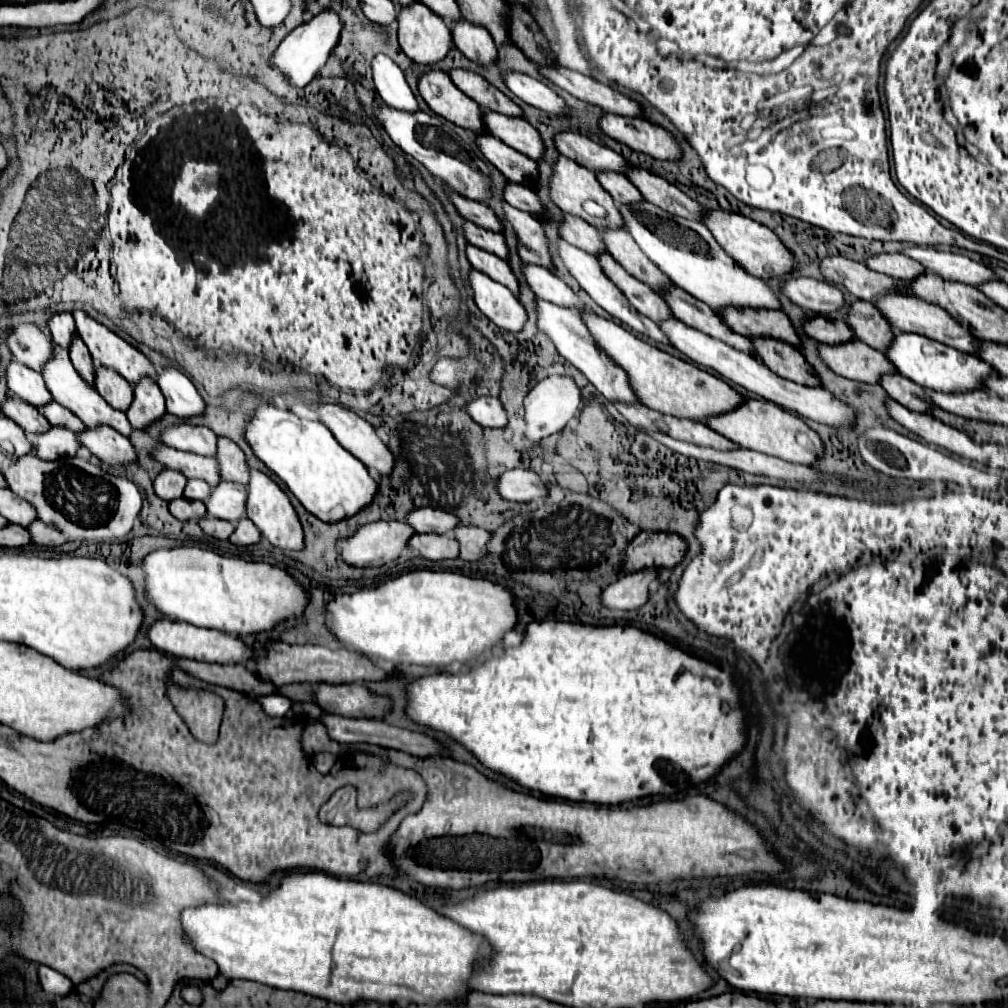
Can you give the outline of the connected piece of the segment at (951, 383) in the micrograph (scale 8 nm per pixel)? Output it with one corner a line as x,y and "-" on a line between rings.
896,333
892,347
886,351
886,357
894,363
900,375
912,379
914,383
934,389
934,391
956,391
964,393
966,389
982,389
984,381
992,375
998,375
992,365
986,365
980,357
962,353
958,349
952,349
948,345
942,345
938,341
930,341
928,337
914,335
914,333

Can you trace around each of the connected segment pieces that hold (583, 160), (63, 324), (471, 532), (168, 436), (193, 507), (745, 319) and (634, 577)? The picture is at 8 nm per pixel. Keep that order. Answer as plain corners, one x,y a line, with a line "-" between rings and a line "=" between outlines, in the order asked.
558,133
556,147
564,157
570,157
578,165
586,165
586,169
592,169
594,173
598,173
598,169
612,169
614,173
626,175
630,169
630,163
622,155
590,141
584,135
=
58,313
58,315
54,315
50,319
50,323
48,323
48,329
50,329
52,339
58,345
62,345
64,349
70,349
70,341
78,335
74,319
72,319
70,313
=
458,527
454,537
460,541
460,559
478,561
486,555
486,545
490,543
490,531
478,527
=
186,423
166,429
162,439
166,445
174,449
182,449
198,455
210,455
210,457
214,457
216,441
218,441
218,437
208,427
192,427
=
176,499
170,501
170,513
180,521
200,521
206,517
206,505
202,501
190,501
190,499
=
726,309
718,313
732,331
754,337
776,337
778,341
786,341
788,345
800,347
800,337
782,311
766,311
766,309
=
648,567
642,571
626,573
618,581
614,581
602,593
602,603
612,609
638,609
648,601
650,583
658,579
660,569

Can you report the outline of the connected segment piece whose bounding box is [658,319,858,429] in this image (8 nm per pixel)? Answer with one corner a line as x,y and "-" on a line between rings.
678,319
662,321
658,325
670,337
672,345
678,351
682,351
686,357
690,357
694,363
718,371
726,379
730,379
730,381
742,385
744,389
764,397
766,401
772,401
772,403
784,407
792,413
798,413
804,419
812,419
816,423
824,423
824,425
830,425
830,427
848,429
848,427
854,427
856,421
858,421
858,417
854,417
854,409
844,405
844,401
840,401
838,397
834,397
830,391
826,391
822,387
806,387
806,385
798,385
798,383
792,383
788,379
782,379
776,373
772,373
770,369
766,369
766,365
762,365
756,357
752,357
748,353
740,353
736,349
730,349
726,343
722,343
718,339
712,339
706,333
698,331
698,329
682,325
682,321
678,321

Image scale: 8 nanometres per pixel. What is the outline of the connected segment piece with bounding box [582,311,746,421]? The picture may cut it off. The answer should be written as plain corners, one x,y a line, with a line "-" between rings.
584,311
582,319
586,321
598,345
630,375
630,383
646,407
672,417
706,421
710,417
730,413
730,409
736,409
736,405
742,405
742,401
746,401
726,381
710,375
708,371
696,367
694,363
686,363
678,357
660,351
658,347
638,339
634,333
622,329
618,323
598,317
592,311

